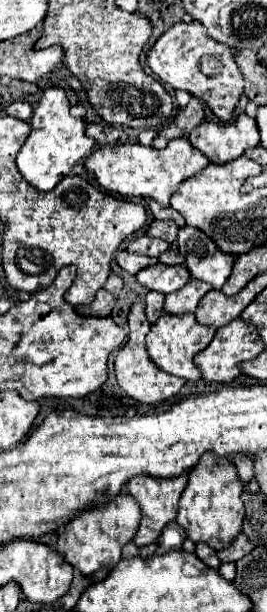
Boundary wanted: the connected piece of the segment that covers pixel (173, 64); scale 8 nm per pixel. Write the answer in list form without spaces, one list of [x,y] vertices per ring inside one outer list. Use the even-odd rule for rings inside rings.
[[[197,21],[191,23],[175,23],[173,27],[169,27],[169,31],[165,31],[155,45],[149,49],[147,53],[147,65],[149,69],[157,75],[157,79],[161,79],[163,83],[171,85],[173,89],[183,89],[187,93],[191,93],[193,97],[201,99],[201,103],[205,103],[219,121],[231,121],[233,119],[233,111],[243,95],[243,75],[235,65],[235,51],[231,47],[227,47],[225,43],[219,43],[215,39],[211,39],[205,33],[205,27]],[[205,55],[213,55],[219,57],[219,61],[223,63],[221,71],[217,75],[203,75],[199,69],[199,59]]]

